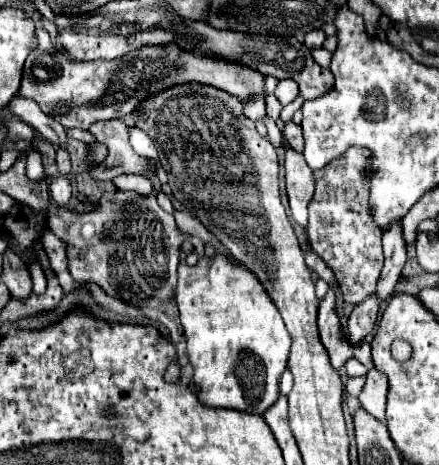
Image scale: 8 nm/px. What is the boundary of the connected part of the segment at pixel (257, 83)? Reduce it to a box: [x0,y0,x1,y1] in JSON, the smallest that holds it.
[17,28,263,128]

